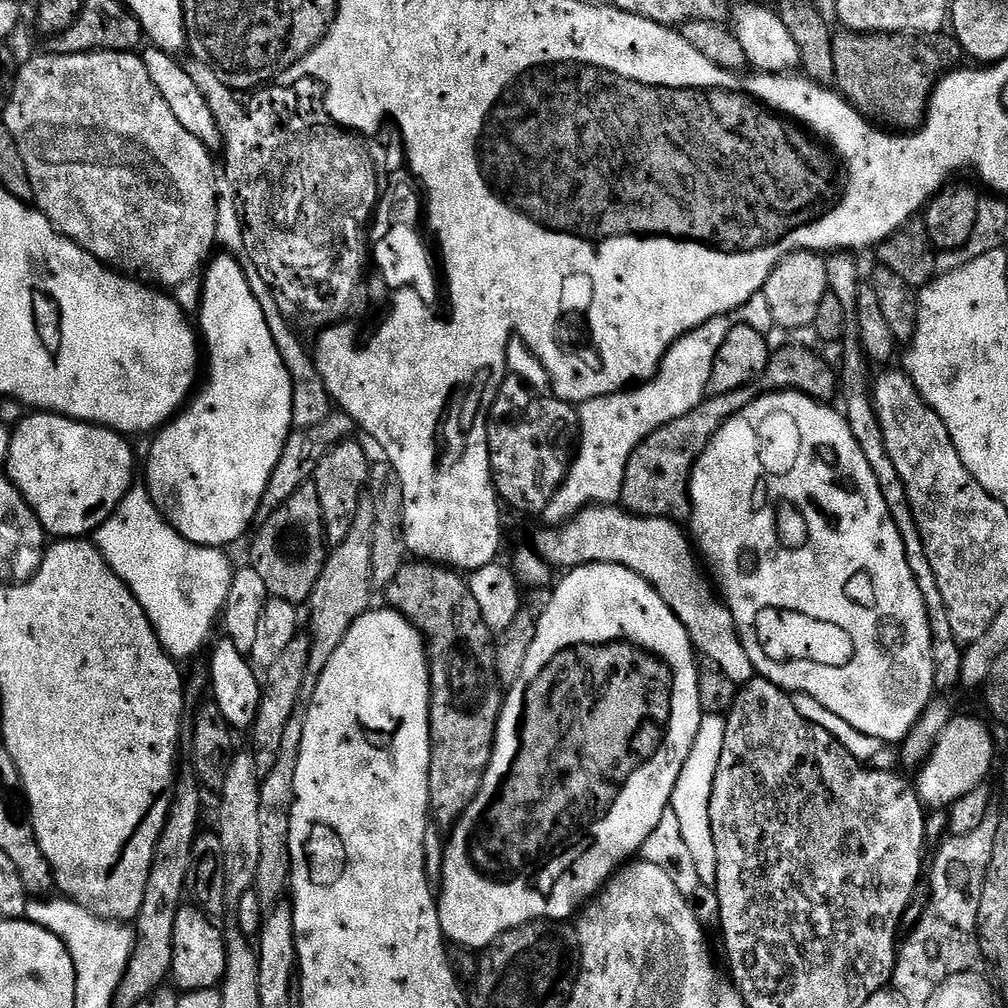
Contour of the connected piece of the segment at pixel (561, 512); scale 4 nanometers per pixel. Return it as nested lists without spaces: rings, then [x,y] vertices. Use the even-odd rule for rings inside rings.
[[[758,294],[750,303],[743,304],[727,316],[716,316],[693,332],[679,336],[662,358],[654,379],[631,390],[587,400],[579,405],[578,447],[564,485],[556,491],[554,498],[550,498],[550,506],[542,514],[544,524],[559,526],[586,508],[615,505],[622,494],[622,482],[630,454],[634,454],[636,447],[647,436],[654,434],[654,430],[674,422],[674,418],[690,414],[690,410],[694,410],[694,406],[701,404],[708,396],[710,370],[714,366],[714,358],[718,358],[718,350],[722,350],[722,342],[726,342],[726,334],[730,334],[735,324],[749,324],[763,329],[764,320],[766,324],[771,319],[766,298]]]

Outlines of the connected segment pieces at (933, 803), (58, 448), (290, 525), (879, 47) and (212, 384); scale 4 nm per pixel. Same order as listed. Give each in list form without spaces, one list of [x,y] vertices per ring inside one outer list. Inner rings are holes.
[[[953,715],[952,720],[941,732],[932,752],[919,769],[920,777],[914,780],[917,796],[929,809],[947,809],[962,794],[981,787],[996,760],[996,744],[992,732],[980,720],[972,716]]]
[[[36,410],[25,415],[24,421],[11,429],[11,434],[6,474],[32,507],[45,533],[56,540],[91,537],[102,526],[102,522],[106,522],[106,518],[114,514],[114,510],[134,483],[132,475],[136,472],[136,456],[128,445],[129,437],[115,432],[113,428]]]
[[[315,483],[303,484],[270,518],[255,529],[250,567],[258,570],[266,590],[273,600],[285,600],[300,606],[311,601],[312,591],[330,555],[330,545],[324,535],[324,511],[318,502]]]
[[[840,30],[833,35],[832,45],[834,84],[844,99],[869,121],[896,130],[919,129],[928,114],[928,100],[932,96],[934,81],[953,71],[962,60],[960,43],[955,36],[934,32],[865,34]]]
[[[220,254],[207,265],[203,273],[204,293],[200,299],[198,313],[198,332],[202,337],[202,348],[206,353],[206,372],[208,381],[189,399],[183,409],[176,413],[163,428],[151,437],[152,449],[148,452],[148,480],[146,487],[156,509],[168,519],[168,523],[182,534],[192,544],[199,544],[206,548],[223,549],[224,544],[232,544],[248,527],[253,527],[256,511],[262,502],[262,494],[266,494],[270,474],[274,474],[274,466],[278,466],[278,458],[282,454],[284,444],[288,441],[288,433],[292,426],[292,383],[290,374],[286,370],[286,362],[282,362],[282,354],[278,354],[278,346],[274,342],[274,334],[270,334],[270,326],[266,326],[266,314],[262,314],[262,306],[258,306],[258,298],[254,298],[254,290],[250,290],[250,282],[244,273],[244,264],[235,255]]]

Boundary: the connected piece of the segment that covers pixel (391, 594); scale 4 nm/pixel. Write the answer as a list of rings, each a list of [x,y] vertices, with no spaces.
[[[406,562],[398,570],[398,578],[386,589],[387,607],[401,612],[420,633],[428,650],[428,669],[432,683],[430,698],[430,816],[450,830],[476,798],[482,778],[492,757],[500,707],[504,705],[505,689],[496,673],[496,646],[493,632],[487,628],[477,599],[471,593],[467,579],[459,571],[431,562]]]

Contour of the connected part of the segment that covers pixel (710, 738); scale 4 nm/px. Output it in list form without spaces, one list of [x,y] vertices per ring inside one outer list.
[[[701,715],[698,738],[694,738],[694,746],[690,746],[690,758],[686,758],[686,766],[682,766],[682,774],[678,774],[678,782],[672,791],[670,805],[678,816],[683,841],[686,842],[687,849],[694,858],[698,878],[704,886],[715,885],[718,870],[714,834],[710,822],[710,798],[714,790],[714,778],[718,774],[718,762],[722,758],[722,742],[726,742],[725,717]]]

